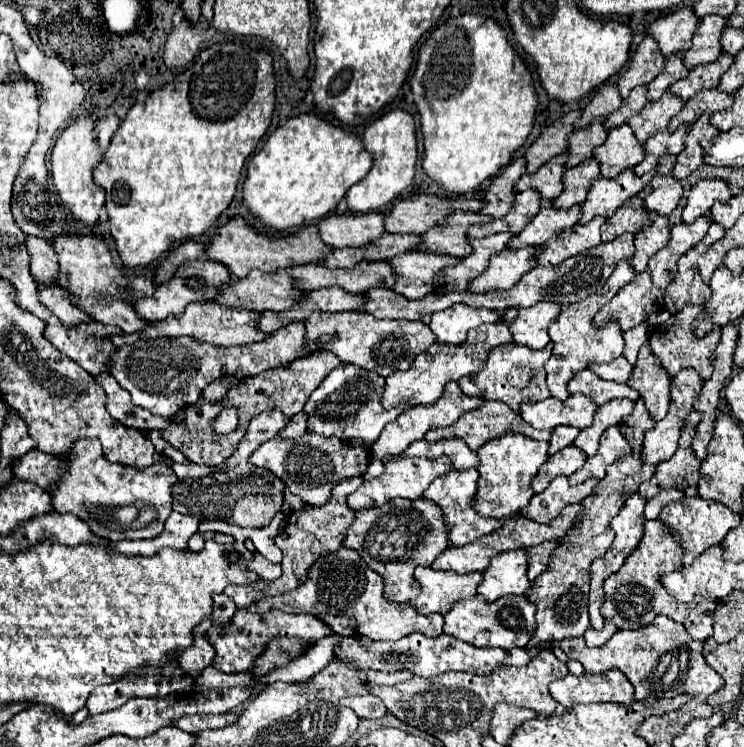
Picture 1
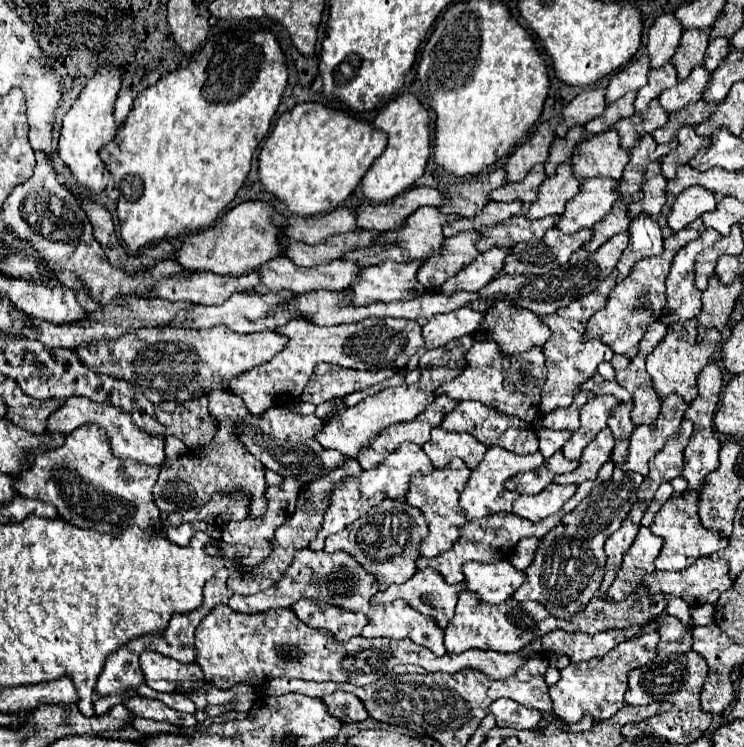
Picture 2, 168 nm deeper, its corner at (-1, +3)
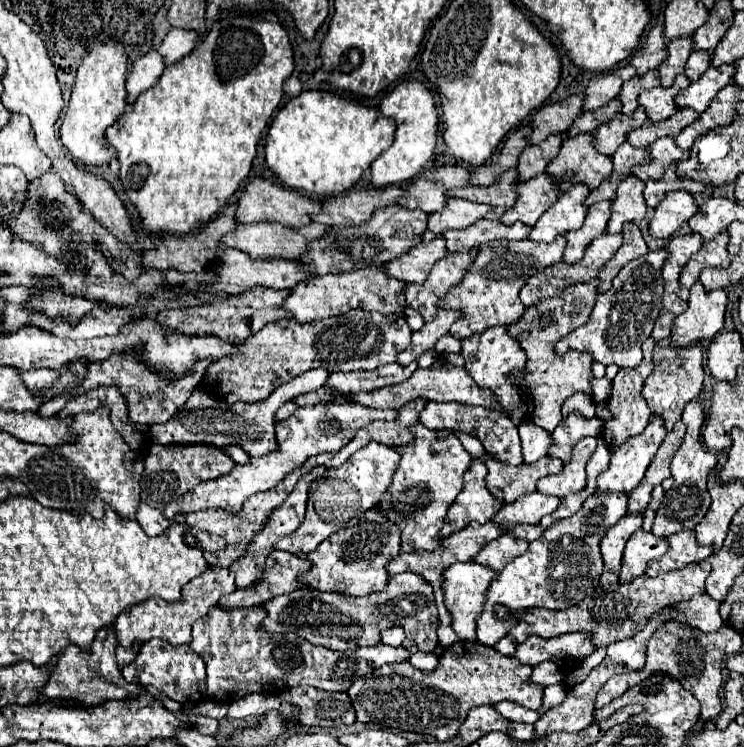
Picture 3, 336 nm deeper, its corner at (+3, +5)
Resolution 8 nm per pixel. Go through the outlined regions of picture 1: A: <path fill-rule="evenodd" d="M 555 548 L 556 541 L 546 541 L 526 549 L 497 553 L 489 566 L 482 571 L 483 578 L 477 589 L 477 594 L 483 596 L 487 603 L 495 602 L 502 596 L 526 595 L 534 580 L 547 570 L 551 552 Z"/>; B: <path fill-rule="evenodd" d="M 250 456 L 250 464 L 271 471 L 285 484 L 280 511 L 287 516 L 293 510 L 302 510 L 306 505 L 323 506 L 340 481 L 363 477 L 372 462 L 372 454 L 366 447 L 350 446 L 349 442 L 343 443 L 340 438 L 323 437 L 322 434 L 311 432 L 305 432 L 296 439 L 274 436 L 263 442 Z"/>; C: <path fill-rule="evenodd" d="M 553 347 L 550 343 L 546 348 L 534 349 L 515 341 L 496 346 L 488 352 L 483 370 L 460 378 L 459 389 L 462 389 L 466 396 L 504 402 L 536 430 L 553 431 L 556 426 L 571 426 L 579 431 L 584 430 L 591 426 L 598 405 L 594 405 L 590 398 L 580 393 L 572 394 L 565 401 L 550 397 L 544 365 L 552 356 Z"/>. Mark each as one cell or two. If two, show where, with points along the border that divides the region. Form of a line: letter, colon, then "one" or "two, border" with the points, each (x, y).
A: two, border (526, 549), (526, 575), (531, 583)
B: two, border (285, 486), (296, 495), (306, 504)
C: two, border (549, 397), (540, 401), (525, 402), (519, 408), (520, 413)

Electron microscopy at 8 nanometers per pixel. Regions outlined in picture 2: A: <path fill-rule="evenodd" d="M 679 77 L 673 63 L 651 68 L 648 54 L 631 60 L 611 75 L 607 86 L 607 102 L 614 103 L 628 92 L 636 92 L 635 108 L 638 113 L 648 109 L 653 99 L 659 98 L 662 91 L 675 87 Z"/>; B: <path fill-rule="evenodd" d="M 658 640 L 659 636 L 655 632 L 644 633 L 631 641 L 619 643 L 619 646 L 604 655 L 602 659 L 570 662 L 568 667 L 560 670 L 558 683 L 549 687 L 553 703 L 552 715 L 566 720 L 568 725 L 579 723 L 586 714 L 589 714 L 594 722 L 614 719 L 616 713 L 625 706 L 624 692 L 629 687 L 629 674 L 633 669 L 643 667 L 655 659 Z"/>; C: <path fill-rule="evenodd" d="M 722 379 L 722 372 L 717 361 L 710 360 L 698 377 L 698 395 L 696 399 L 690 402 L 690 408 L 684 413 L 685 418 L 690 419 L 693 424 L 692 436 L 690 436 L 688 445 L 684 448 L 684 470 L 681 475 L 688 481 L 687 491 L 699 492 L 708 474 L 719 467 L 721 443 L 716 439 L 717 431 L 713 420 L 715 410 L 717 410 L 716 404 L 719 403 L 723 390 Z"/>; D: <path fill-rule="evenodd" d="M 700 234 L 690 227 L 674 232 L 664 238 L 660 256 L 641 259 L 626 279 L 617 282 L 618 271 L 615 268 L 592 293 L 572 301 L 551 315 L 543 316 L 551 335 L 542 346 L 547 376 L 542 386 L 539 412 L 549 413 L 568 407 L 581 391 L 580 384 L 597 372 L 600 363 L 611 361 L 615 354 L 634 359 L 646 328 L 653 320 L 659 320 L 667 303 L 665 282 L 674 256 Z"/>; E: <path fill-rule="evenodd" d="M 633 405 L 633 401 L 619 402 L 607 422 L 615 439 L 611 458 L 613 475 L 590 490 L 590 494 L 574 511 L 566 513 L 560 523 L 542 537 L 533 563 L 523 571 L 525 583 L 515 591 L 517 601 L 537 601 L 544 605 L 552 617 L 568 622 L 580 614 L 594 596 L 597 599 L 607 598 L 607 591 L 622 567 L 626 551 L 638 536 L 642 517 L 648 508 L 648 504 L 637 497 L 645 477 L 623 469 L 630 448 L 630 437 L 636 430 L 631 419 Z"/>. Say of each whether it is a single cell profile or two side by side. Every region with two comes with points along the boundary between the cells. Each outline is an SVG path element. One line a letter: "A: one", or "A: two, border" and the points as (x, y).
A: two, border (651, 68), (647, 77), (647, 83), (636, 92)
B: one
C: one
D: two, border (617, 282), (605, 304), (587, 319), (584, 329), (587, 337), (601, 339), (615, 353)
E: two, border (638, 500), (631, 505), (620, 526), (603, 545), (606, 559), (597, 595)

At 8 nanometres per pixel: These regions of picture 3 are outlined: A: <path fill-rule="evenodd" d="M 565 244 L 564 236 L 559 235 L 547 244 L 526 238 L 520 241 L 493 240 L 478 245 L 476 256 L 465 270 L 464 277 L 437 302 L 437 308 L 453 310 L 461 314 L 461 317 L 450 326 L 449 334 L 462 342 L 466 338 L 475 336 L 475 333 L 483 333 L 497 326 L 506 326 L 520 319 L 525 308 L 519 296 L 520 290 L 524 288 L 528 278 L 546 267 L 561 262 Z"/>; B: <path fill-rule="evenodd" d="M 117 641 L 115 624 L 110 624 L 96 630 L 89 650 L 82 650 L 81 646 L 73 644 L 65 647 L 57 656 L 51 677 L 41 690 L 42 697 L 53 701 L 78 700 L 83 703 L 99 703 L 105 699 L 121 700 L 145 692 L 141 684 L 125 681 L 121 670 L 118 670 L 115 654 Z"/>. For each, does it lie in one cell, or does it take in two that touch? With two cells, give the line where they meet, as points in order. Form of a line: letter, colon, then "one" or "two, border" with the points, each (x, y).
A: one
B: one

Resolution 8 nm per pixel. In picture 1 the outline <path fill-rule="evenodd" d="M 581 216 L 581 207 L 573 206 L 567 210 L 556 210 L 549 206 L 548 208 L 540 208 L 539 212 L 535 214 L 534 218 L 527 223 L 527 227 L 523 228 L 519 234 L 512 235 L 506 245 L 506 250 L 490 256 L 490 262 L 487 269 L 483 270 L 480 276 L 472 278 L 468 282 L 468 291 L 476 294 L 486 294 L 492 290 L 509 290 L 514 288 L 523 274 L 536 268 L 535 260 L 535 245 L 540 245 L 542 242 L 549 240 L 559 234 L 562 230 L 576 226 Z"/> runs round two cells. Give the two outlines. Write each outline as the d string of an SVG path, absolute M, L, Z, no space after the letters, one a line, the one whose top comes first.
M549 206L540 208L534 218L527 223L519 234L512 235L506 249L534 247L559 234L562 230L576 226L581 216L581 207L573 206L567 210L556 210Z
M534 247L503 250L490 256L487 269L468 282L468 291L486 294L492 290L509 290L533 268L536 268Z

